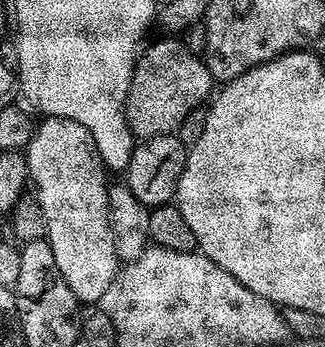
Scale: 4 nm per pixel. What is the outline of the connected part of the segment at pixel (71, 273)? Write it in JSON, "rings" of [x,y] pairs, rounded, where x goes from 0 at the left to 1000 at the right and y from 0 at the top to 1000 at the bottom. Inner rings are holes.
{"rings":[[[169,331],[132,340],[108,363],[92,412],[74,429],[80,473],[92,490],[89,524],[98,559],[117,579],[129,622],[142,631],[142,697],[160,718],[160,741],[172,741],[172,764],[209,810],[209,833],[240,859],[243,876],[289,873],[326,850],[338,824],[354,824],[369,793],[369,749],[357,729],[351,686],[338,669],[332,637],[332,496],[308,441],[295,429],[295,406],[283,406],[283,383],[218,343],[188,343]]]}

